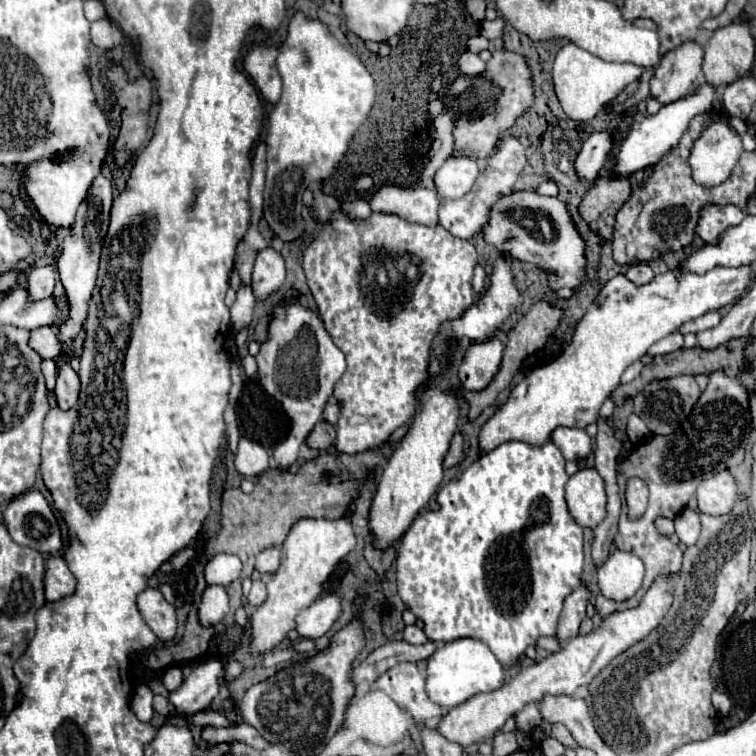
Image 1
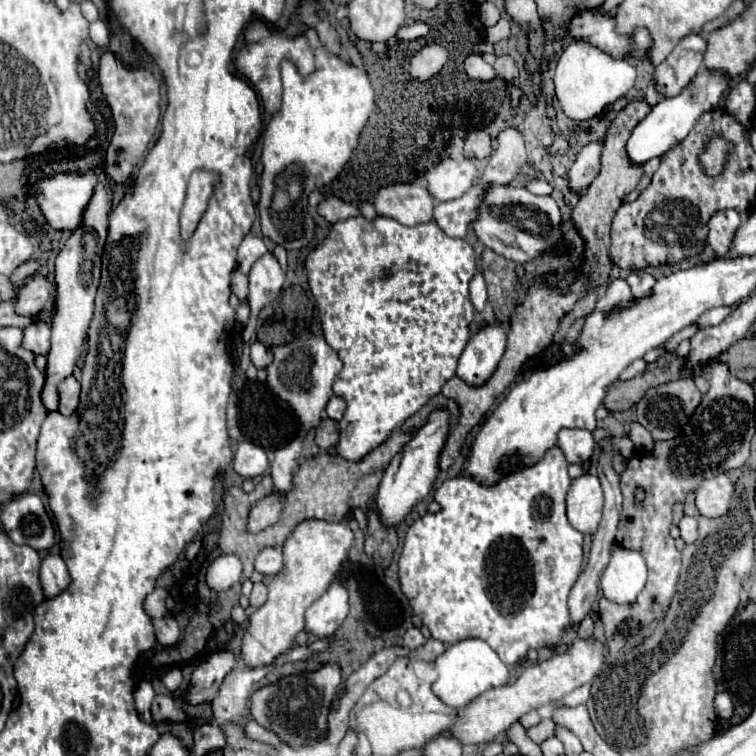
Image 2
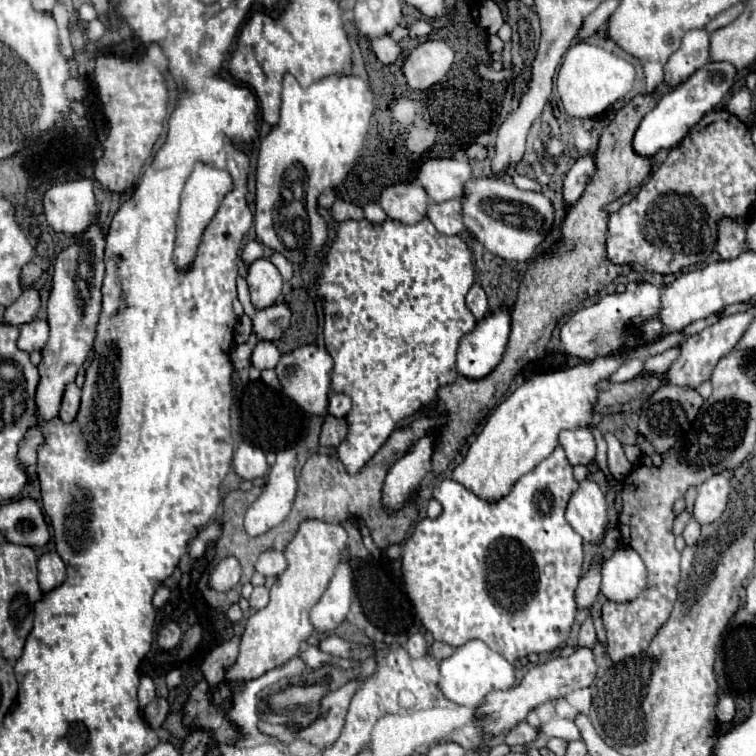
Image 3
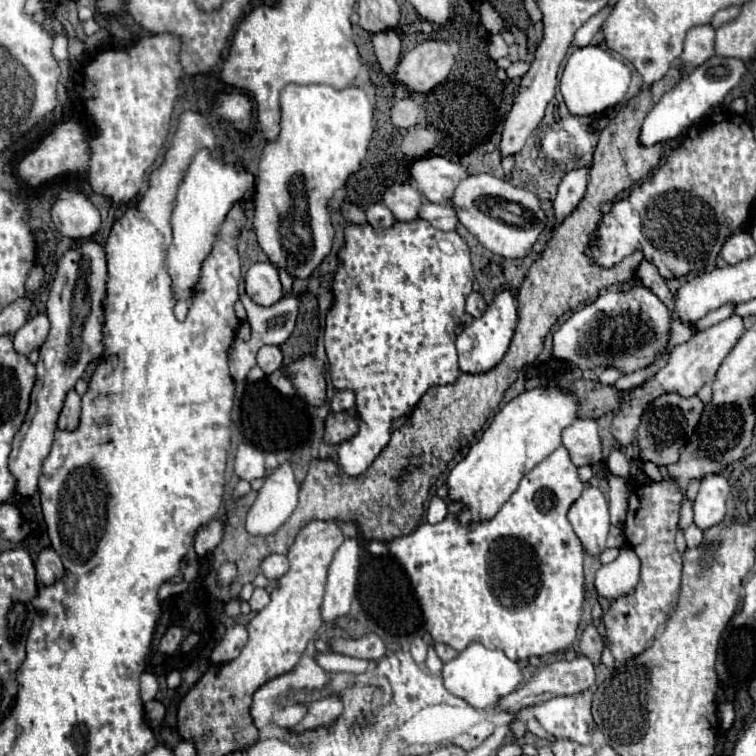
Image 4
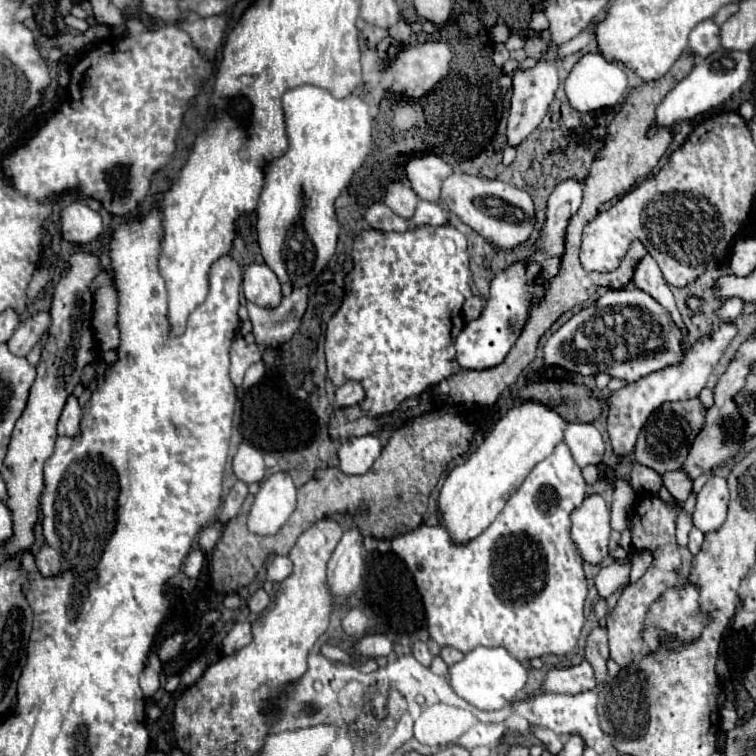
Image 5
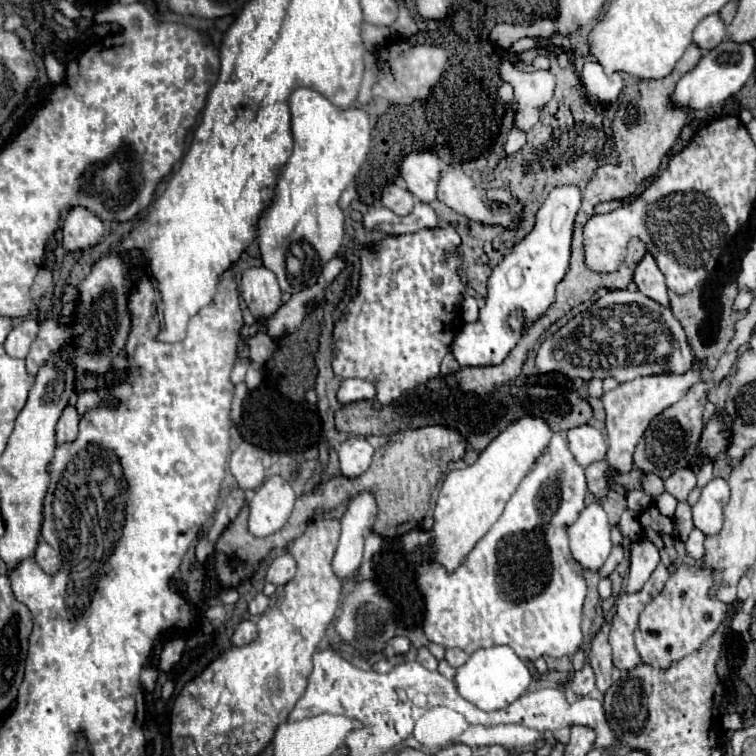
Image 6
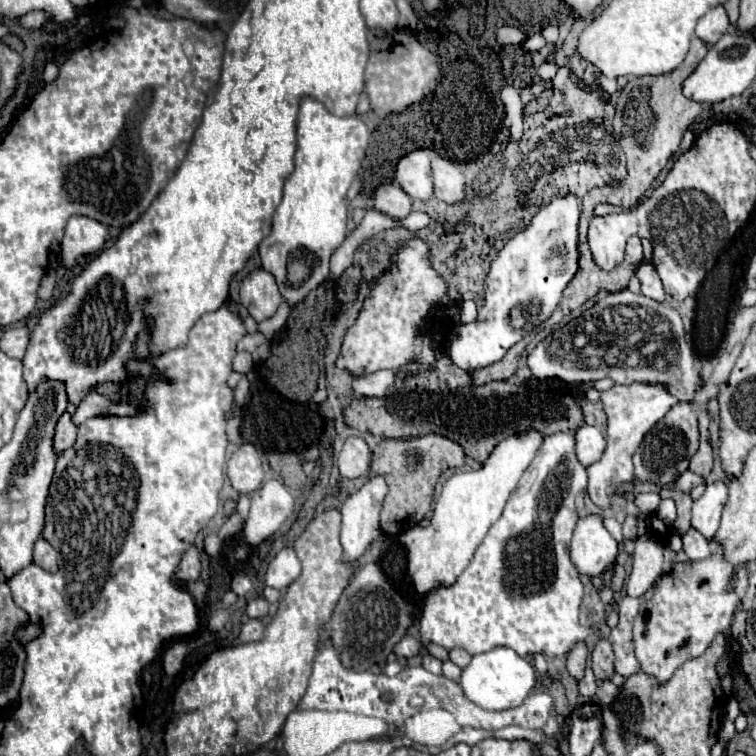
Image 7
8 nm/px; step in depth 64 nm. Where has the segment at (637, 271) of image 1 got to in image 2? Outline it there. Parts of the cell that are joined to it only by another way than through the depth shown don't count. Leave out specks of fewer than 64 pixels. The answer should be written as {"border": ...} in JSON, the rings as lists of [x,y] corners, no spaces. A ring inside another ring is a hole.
{"border":[[[644,270],[630,274],[630,288],[632,288],[632,296],[636,300],[640,300],[642,296],[650,296],[650,288],[654,288],[654,284],[656,284],[656,280]]]}

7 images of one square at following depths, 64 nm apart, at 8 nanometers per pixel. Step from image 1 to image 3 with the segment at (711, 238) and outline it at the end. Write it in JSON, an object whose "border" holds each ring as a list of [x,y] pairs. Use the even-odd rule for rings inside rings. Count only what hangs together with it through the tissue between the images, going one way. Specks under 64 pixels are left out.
{"border":[[[722,220],[720,228],[718,228],[718,244],[716,244],[716,252],[720,254],[722,260],[734,260],[740,254],[748,252],[748,244],[746,244],[746,230],[742,224],[734,222],[734,220]]]}

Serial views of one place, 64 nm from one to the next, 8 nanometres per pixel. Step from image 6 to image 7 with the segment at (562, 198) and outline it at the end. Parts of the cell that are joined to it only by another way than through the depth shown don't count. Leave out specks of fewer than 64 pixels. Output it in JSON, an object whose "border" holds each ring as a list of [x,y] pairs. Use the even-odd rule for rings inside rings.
{"border":[[[574,196],[556,198],[542,208],[532,222],[518,230],[494,256],[484,280],[484,306],[474,322],[464,324],[450,346],[450,360],[464,372],[488,368],[498,362],[510,346],[520,342],[536,326],[548,320],[562,300],[566,284],[578,272],[578,220],[580,204]]]}

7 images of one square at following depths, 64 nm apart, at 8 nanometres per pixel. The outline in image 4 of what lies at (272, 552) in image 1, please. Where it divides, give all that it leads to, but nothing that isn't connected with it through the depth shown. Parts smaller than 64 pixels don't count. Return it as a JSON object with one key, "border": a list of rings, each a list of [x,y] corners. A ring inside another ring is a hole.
{"border":[[[272,554],[268,556],[264,562],[262,562],[262,574],[268,578],[268,580],[278,580],[282,578],[290,568],[290,562],[286,560],[286,556],[282,554]]]}

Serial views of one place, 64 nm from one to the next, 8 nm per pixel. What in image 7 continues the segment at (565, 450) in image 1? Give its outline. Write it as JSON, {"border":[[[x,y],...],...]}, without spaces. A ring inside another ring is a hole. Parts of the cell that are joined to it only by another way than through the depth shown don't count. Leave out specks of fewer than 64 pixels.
{"border":[[[584,424],[576,430],[576,452],[582,466],[590,466],[598,462],[602,458],[604,448],[606,448],[606,440],[598,428]]]}

